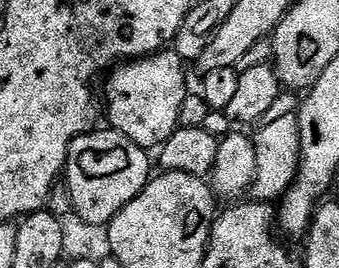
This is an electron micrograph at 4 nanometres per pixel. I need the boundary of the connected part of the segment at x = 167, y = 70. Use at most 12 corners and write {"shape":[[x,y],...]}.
{"shape":[[173,50],[105,77],[113,131],[147,150],[179,128],[186,68]]}

